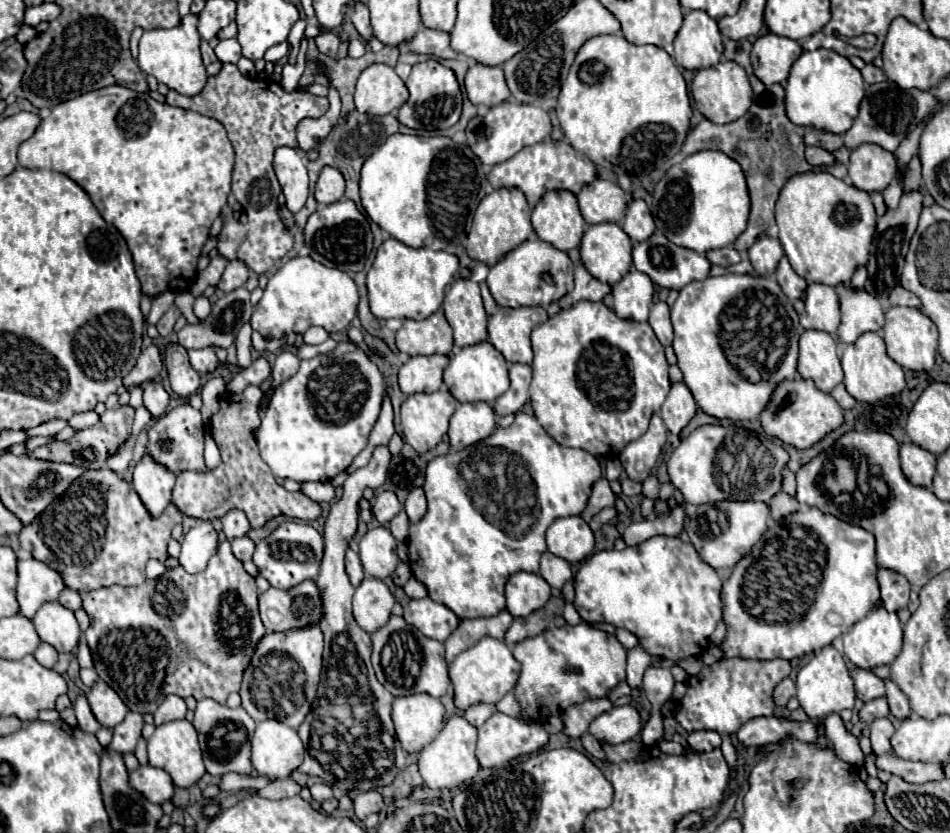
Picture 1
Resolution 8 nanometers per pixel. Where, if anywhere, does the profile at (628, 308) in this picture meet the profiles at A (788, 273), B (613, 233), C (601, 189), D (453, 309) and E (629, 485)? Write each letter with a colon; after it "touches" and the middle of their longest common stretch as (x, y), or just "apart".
A: apart
B: touches (621, 277)
C: apart
D: apart
E: apart

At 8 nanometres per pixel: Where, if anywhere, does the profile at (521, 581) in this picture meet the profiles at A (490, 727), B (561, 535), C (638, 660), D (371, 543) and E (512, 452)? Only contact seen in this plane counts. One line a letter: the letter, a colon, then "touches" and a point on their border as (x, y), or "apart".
A: apart
B: apart
C: apart
D: apart
E: touches (507, 581)

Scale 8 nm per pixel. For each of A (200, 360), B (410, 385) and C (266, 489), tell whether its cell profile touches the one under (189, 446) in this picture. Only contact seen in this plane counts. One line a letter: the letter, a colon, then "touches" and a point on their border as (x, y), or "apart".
A: apart
B: apart
C: touches (193, 471)

